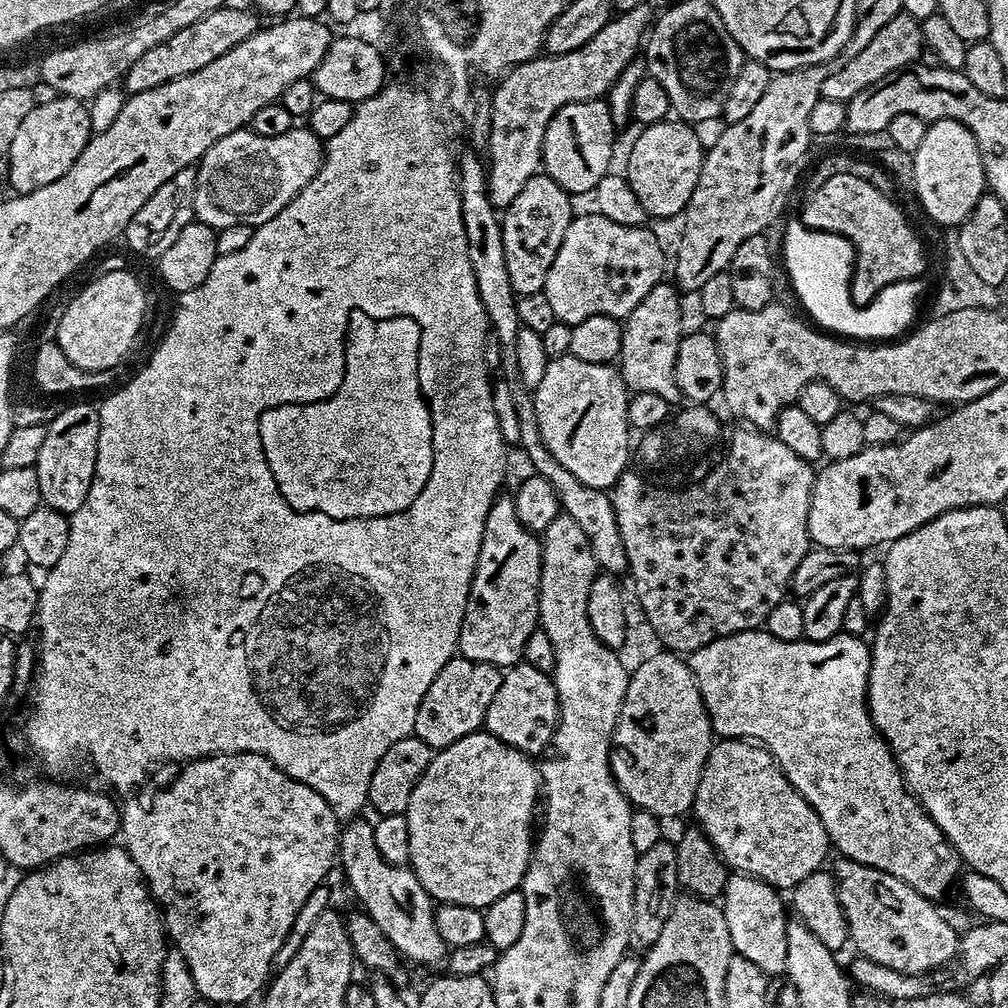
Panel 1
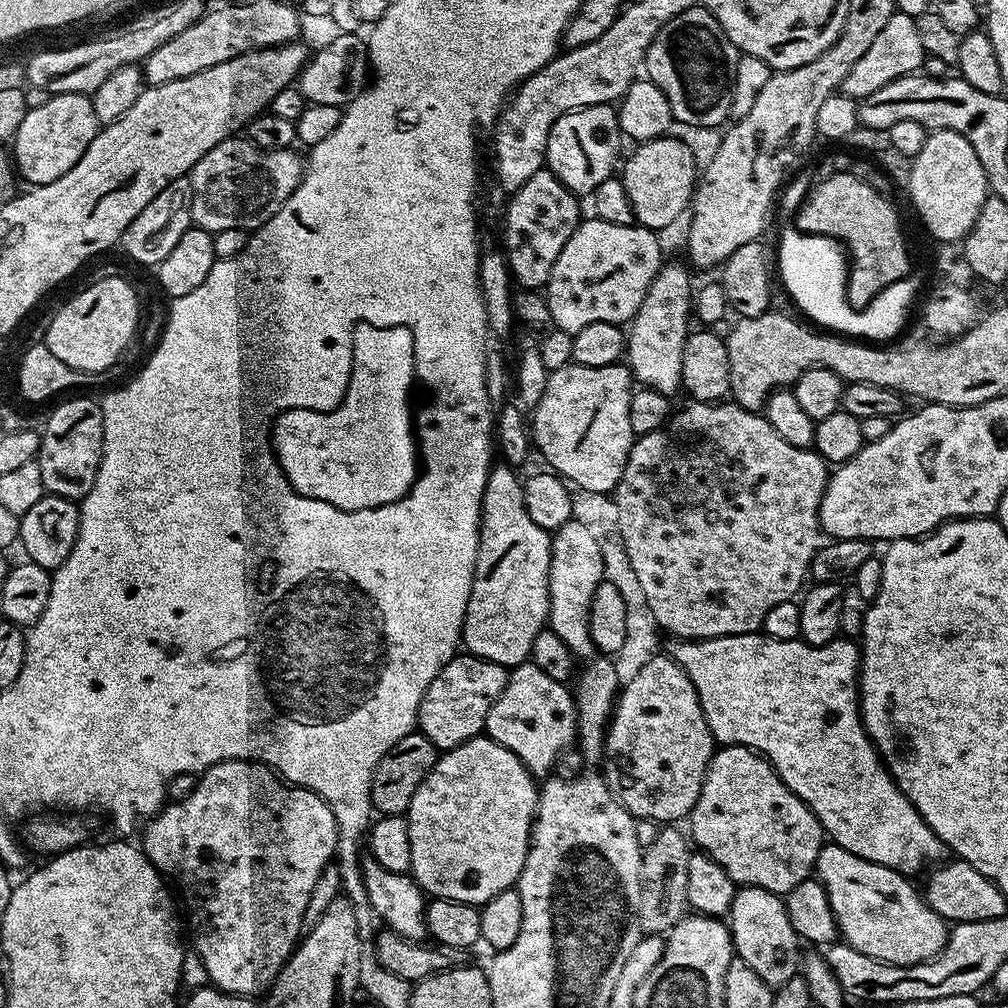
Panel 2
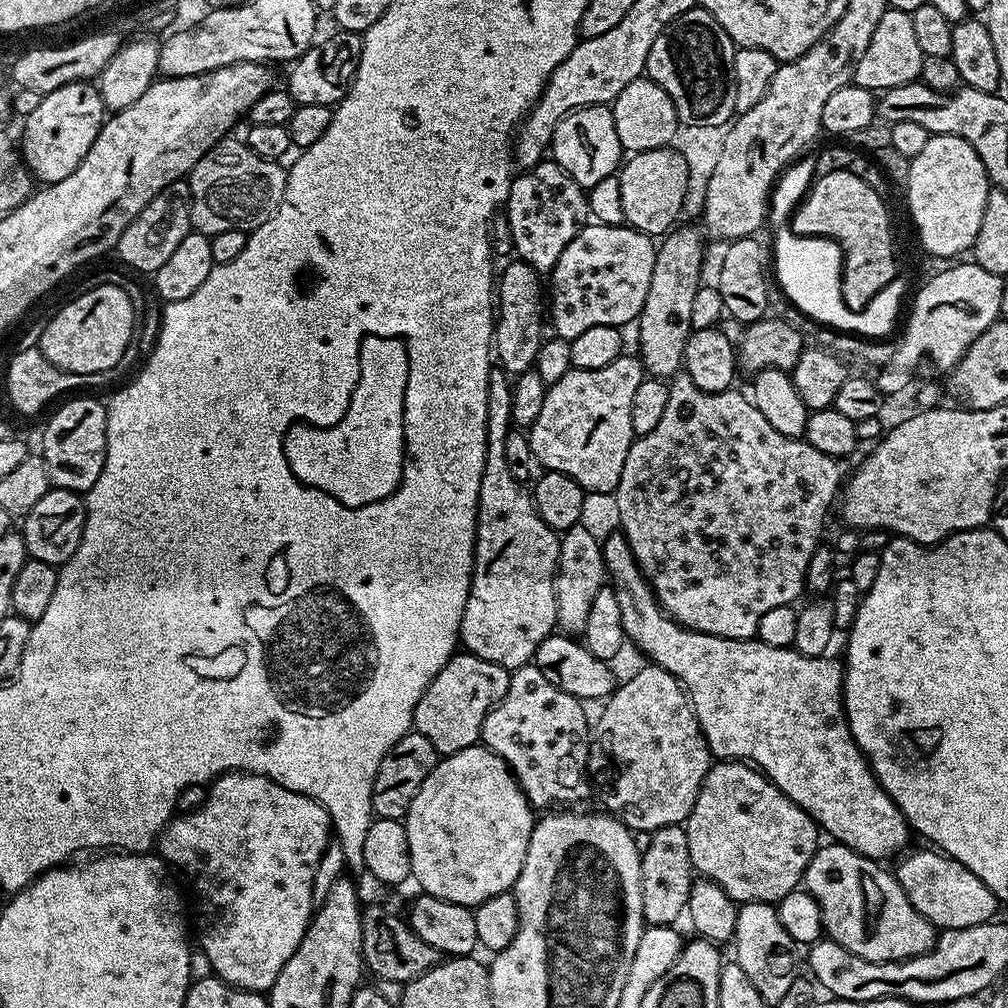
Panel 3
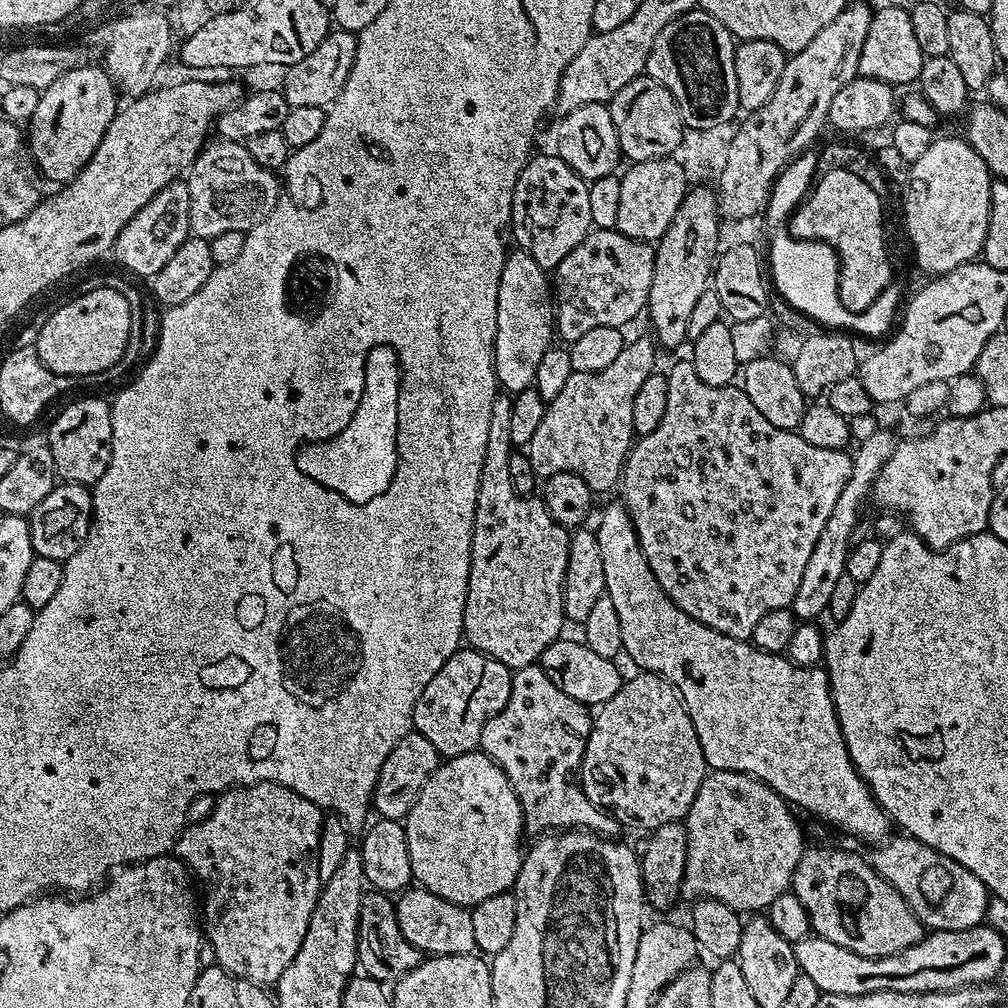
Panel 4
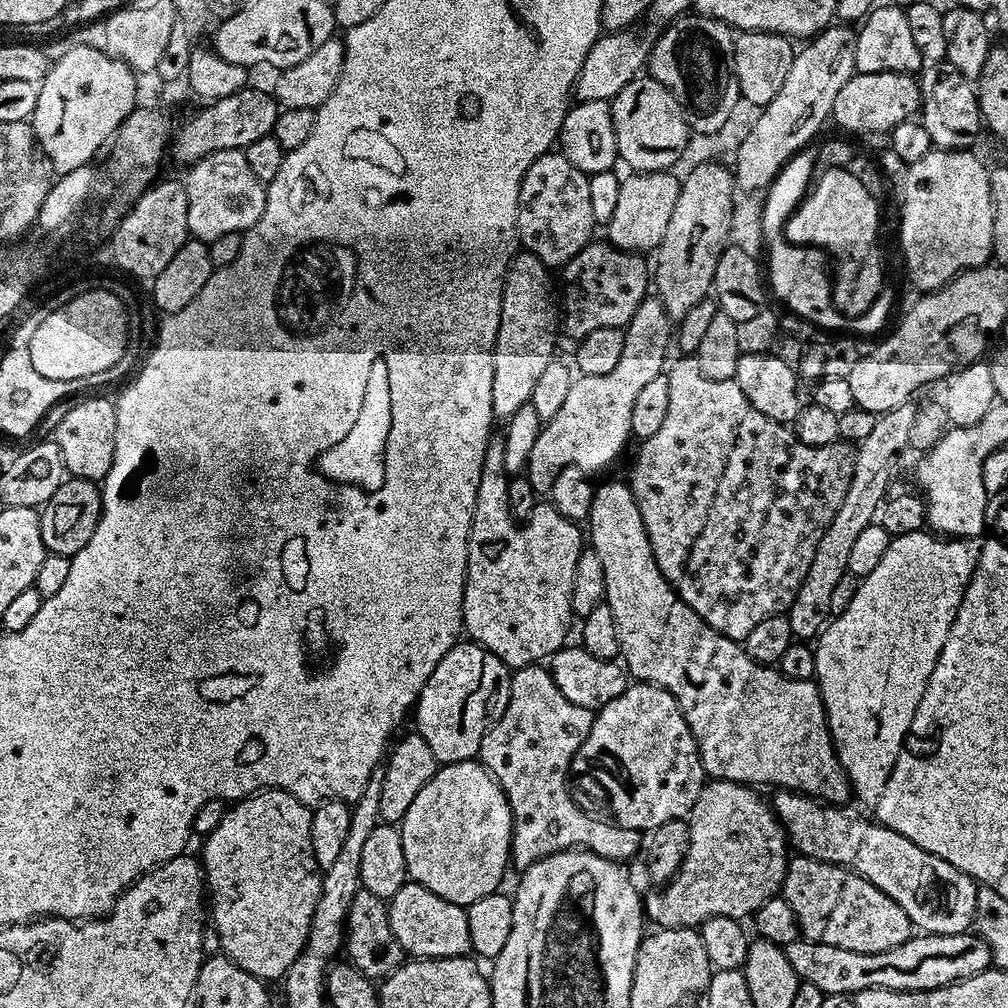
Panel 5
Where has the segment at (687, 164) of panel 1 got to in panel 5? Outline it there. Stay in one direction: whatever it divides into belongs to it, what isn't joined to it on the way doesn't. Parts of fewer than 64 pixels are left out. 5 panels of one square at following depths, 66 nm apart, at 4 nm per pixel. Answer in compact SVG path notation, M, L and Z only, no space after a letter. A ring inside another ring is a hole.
M637 172L625 175L620 181L618 190L618 206L614 206L614 214L608 219L607 239L615 248L628 252L644 254L647 248L655 250L662 242L662 234L666 234L666 225L674 214L674 202L678 202L681 177L666 172Z

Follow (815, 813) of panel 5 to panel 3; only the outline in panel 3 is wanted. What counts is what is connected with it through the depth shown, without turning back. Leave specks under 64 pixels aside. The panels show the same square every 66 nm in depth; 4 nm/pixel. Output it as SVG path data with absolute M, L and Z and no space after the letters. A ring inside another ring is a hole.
M939 850L928 851L932 852L909 851L903 857L905 860L894 868L895 878L914 910L918 910L922 918L940 930L989 923L995 917L992 915L998 909L998 901L986 882L982 882L982 878L975 876L969 868L962 866L962 862L953 860L951 856Z

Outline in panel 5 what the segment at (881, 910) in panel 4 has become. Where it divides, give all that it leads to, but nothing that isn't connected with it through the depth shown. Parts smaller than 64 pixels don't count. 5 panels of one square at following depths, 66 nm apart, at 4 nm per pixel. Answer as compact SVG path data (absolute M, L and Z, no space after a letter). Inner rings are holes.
M796 854L789 859L782 895L786 902L790 902L790 910L794 910L798 918L801 937L814 944L842 946L842 950L854 950L858 954L878 954L894 950L894 946L902 946L902 942L911 940L914 935L906 910L902 910L902 906L898 906L894 898L890 898L882 890L878 890L878 886L874 886L858 873L851 872L849 868L827 864L813 856Z

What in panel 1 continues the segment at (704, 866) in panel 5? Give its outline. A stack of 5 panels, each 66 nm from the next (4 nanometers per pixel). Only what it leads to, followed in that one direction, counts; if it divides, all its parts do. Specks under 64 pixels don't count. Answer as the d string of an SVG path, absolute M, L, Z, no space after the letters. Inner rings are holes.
M720 738L713 743L710 754L708 755L708 761L704 764L704 769L700 775L700 785L696 788L694 817L695 816L698 822L696 824L702 829L704 835L712 841L715 851L729 869L739 870L749 875L757 876L759 880L765 880L777 890L791 890L795 888L798 882L802 882L802 878L806 878L812 872L821 871L823 864L820 863L827 858L828 848L830 852L828 832L824 828L823 822L820 821L820 815L804 801L803 796L801 796L800 793L796 791L794 785L786 779L783 770L780 769L779 764L777 764L774 757L772 757L772 753L759 743L747 738Z

